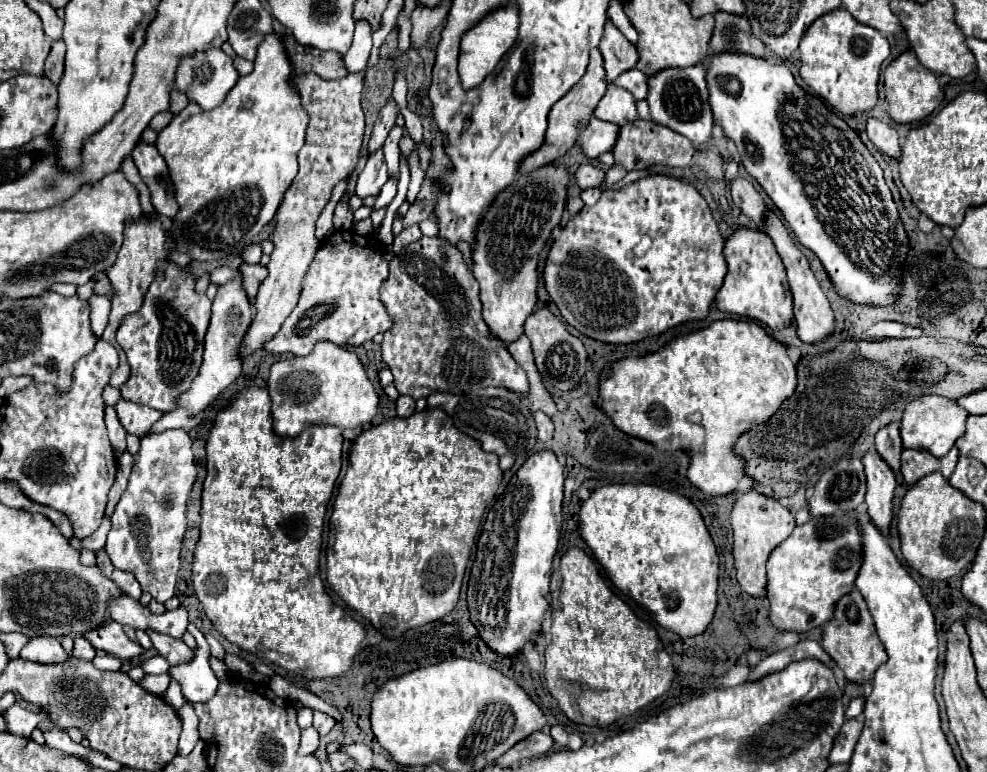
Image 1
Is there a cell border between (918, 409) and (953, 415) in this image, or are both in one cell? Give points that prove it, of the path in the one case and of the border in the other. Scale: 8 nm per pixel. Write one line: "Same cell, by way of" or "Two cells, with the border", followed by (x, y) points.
Same cell, by way of (933, 405)

